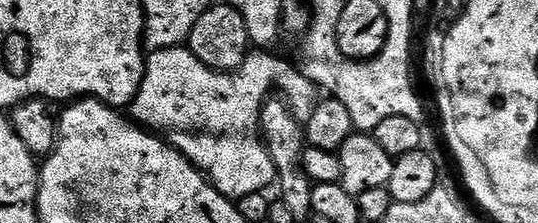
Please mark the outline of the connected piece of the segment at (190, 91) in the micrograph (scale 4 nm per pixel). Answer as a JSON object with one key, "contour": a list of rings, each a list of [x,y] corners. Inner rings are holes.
{"contour":[[[185,46],[150,51],[145,61],[145,77],[141,89],[129,105],[128,115],[134,124],[160,136],[166,144],[182,152],[200,172],[205,173],[213,188],[228,200],[238,202],[247,195],[264,193],[272,184],[274,187],[277,180],[275,162],[271,160],[265,141],[261,139],[261,111],[266,100],[278,88],[291,114],[305,125],[311,114],[315,114],[319,99],[317,85],[306,78],[300,67],[293,65],[292,68],[287,61],[273,54],[269,50],[253,50],[234,72],[216,72],[213,68],[203,66],[203,62],[199,62],[199,58],[195,58],[195,54]]]}

